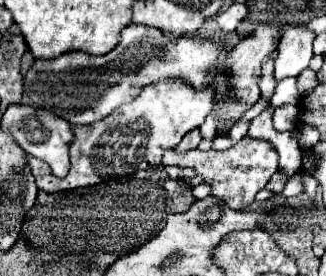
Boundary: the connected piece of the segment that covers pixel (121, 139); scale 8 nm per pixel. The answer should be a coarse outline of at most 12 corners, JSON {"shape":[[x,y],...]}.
{"shape":[[210,83],[144,87],[90,125],[72,125],[72,167],[26,155],[46,193],[160,165],[204,123]]}

